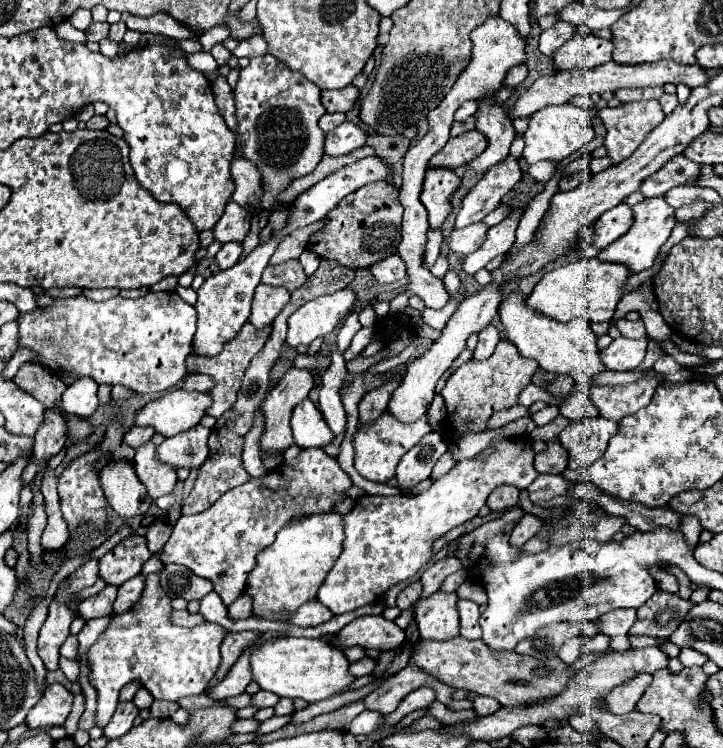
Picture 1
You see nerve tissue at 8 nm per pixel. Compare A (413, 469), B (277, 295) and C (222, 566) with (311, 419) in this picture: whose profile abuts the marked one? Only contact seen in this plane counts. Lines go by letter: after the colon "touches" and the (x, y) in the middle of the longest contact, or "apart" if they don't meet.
A: apart
B: apart
C: touches (315, 446)

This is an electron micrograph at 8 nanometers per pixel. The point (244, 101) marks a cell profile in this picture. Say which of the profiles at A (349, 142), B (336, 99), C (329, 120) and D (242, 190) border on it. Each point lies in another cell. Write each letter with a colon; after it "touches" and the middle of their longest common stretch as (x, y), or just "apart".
A: touches (324, 144)
B: touches (321, 102)
C: touches (320, 126)
D: touches (260, 177)

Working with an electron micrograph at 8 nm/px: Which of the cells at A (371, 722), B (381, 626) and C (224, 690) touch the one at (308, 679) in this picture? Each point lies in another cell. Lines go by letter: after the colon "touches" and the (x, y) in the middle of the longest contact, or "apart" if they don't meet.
A: apart
B: touches (336, 647)
C: touches (249, 663)

